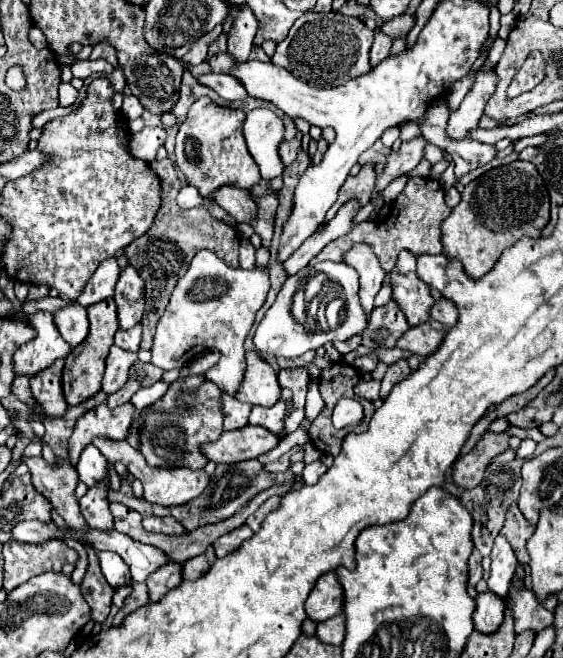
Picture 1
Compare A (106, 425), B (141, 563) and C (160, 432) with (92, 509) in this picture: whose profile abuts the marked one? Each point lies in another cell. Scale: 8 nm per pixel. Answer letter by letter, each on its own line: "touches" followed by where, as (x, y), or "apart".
A: apart
B: touches (100, 529)
C: apart

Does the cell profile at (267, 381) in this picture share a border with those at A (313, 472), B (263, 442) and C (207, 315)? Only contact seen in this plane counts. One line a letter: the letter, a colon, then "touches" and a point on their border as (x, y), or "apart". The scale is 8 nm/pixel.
A: apart
B: apart
C: touches (243, 373)

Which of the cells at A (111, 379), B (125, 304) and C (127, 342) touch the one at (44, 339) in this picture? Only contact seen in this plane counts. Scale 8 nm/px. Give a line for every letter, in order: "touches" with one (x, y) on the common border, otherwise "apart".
A: apart
B: apart
C: apart

